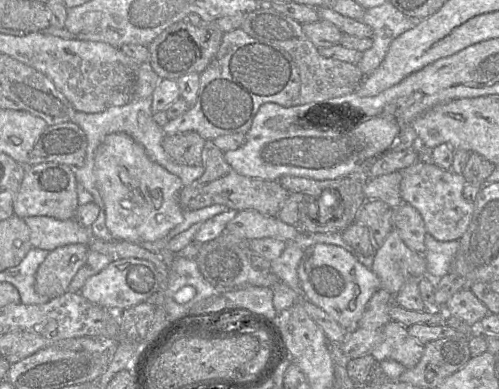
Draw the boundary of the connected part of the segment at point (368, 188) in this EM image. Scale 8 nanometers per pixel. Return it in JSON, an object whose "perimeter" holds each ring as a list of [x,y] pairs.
{"perimeter":[[[393,172],[368,180],[363,193],[366,200],[380,200],[392,209],[401,205],[400,184],[402,172]]]}

